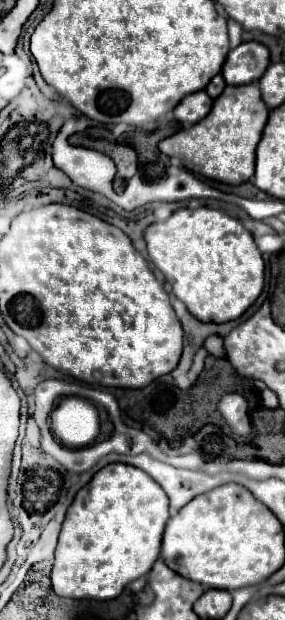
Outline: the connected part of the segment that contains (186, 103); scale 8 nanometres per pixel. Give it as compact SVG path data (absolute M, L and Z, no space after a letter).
M201 90L201 92L195 92L195 94L189 94L185 96L177 108L175 108L175 118L181 122L181 124L197 124L199 120L203 120L209 110L213 106L213 100Z

